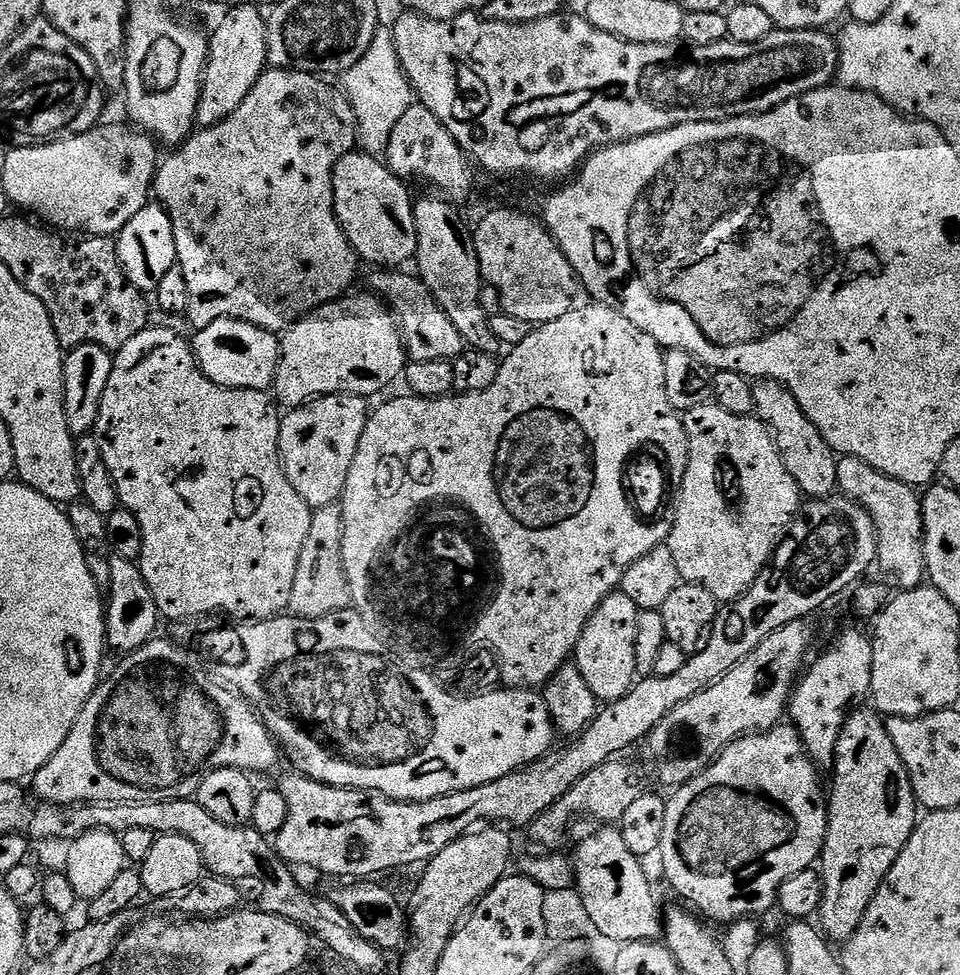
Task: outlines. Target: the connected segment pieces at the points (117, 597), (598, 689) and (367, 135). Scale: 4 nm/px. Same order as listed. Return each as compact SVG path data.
M113 555L109 559L110 586L106 591L106 644L109 649L117 648L120 654L136 652L143 644L157 635L156 627L162 624L154 594L146 586L139 563Z
M619 590L612 592L590 614L590 622L578 638L574 663L581 671L597 701L611 702L622 698L638 679L636 670L636 643L638 642L638 618L642 609L634 606L631 598Z
M391 27L376 29L370 50L366 50L366 54L362 54L362 58L358 58L358 62L343 73L342 80L342 91L356 115L356 148L368 156L383 157L388 150L388 136L392 133L392 127L414 103L412 83L402 70Z

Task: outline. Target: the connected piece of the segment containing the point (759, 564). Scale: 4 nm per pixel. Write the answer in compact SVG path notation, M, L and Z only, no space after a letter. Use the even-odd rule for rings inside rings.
M709 402L687 409L683 413L682 419L686 430L686 438L688 439L688 465L686 466L684 479L679 481L678 484L680 493L676 496L676 513L673 514L672 524L670 523L668 528L666 547L670 550L670 554L674 554L674 562L678 566L681 581L697 584L706 590L710 590L710 594L714 594L717 602L731 602L744 595L748 587L769 567L772 555L776 553L776 548L784 539L788 527L792 524L792 519L800 511L802 493L798 482L794 482L790 470L786 470L785 464L782 463L782 454L778 454L778 446L774 442L772 433L769 432L768 427L761 420L756 419L755 415L739 416L738 414L730 414L730 410L722 410L722 406Z

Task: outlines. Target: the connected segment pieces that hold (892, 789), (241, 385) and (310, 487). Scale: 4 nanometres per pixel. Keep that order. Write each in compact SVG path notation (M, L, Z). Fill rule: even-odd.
M856 706L851 709L846 718L846 722L842 726L842 734L838 738L838 746L836 747L836 758L831 765L832 771L832 788L827 793L828 798L828 829L826 830L826 842L824 843L824 851L820 853L819 863L824 864L822 867L822 879L824 881L824 892L822 893L822 902L820 903L820 911L818 913L819 923L822 925L822 931L829 941L847 942L854 934L856 927L862 922L862 918L866 914L866 910L870 906L870 902L874 898L874 894L878 890L878 886L882 886L882 882L886 878L886 874L890 874L890 866L894 866L894 862L898 858L898 854L902 854L902 850L906 846L906 842L912 837L912 831L915 830L918 823L918 805L916 795L912 789L910 782L910 774L906 770L906 766L902 762L902 758L898 754L898 750L894 750L894 742L890 742L890 734L885 717L876 711L875 707L860 708L864 706Z
M222 318L210 322L210 326L199 329L195 335L190 340L192 352L210 382L223 388L259 392L268 392L275 385L280 361L280 336L275 331L234 318Z
M335 392L329 396L318 396L308 403L283 413L280 421L280 464L284 467L286 478L294 490L306 501L308 507L315 510L335 505L346 486L346 474L354 462L362 430L368 425L370 415L369 401L358 394Z

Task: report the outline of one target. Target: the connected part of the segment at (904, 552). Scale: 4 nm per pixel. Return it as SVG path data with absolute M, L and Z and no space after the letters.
M840 456L836 465L838 466L837 489L848 499L861 504L872 515L872 521L876 527L878 568L892 575L897 589L921 587L926 580L921 493L913 485L898 482L874 470L874 466L862 462L862 458Z

